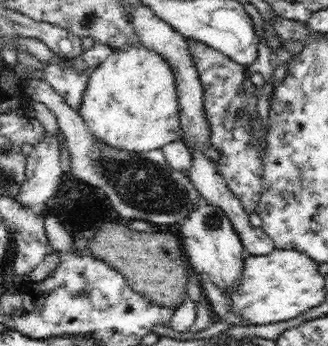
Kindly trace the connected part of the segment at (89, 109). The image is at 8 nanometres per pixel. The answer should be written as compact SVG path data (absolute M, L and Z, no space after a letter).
M138 43L125 49L114 49L104 63L89 72L89 81L84 95L81 97L82 106L78 113L84 118L92 135L110 147L128 152L147 152L151 149L161 149L168 143L182 139L180 109L174 81L172 66L158 52Z

